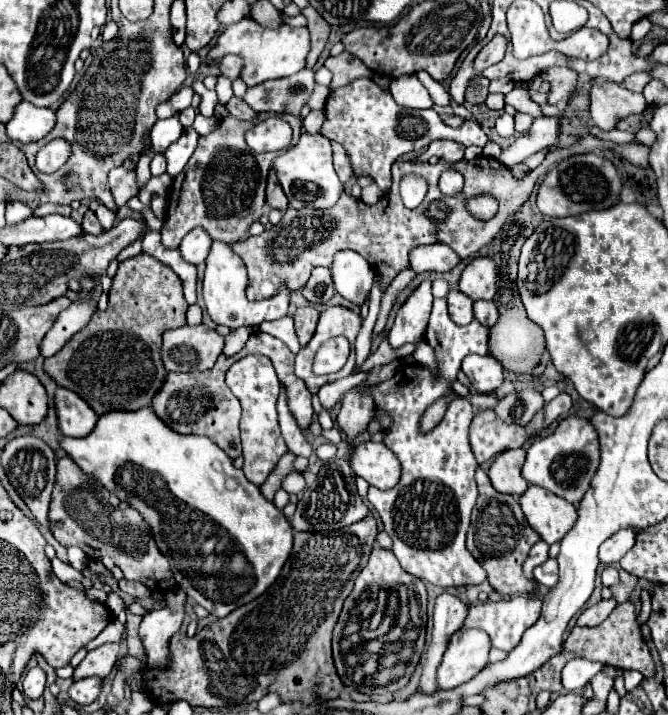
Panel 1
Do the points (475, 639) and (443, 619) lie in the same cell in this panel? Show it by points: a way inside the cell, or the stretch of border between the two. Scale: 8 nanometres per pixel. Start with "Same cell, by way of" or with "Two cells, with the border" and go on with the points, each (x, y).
Two cells, with the border (441, 690), (439, 685), (437, 685), (438, 668), (442, 663), (452, 634), (455, 634), (463, 627)

